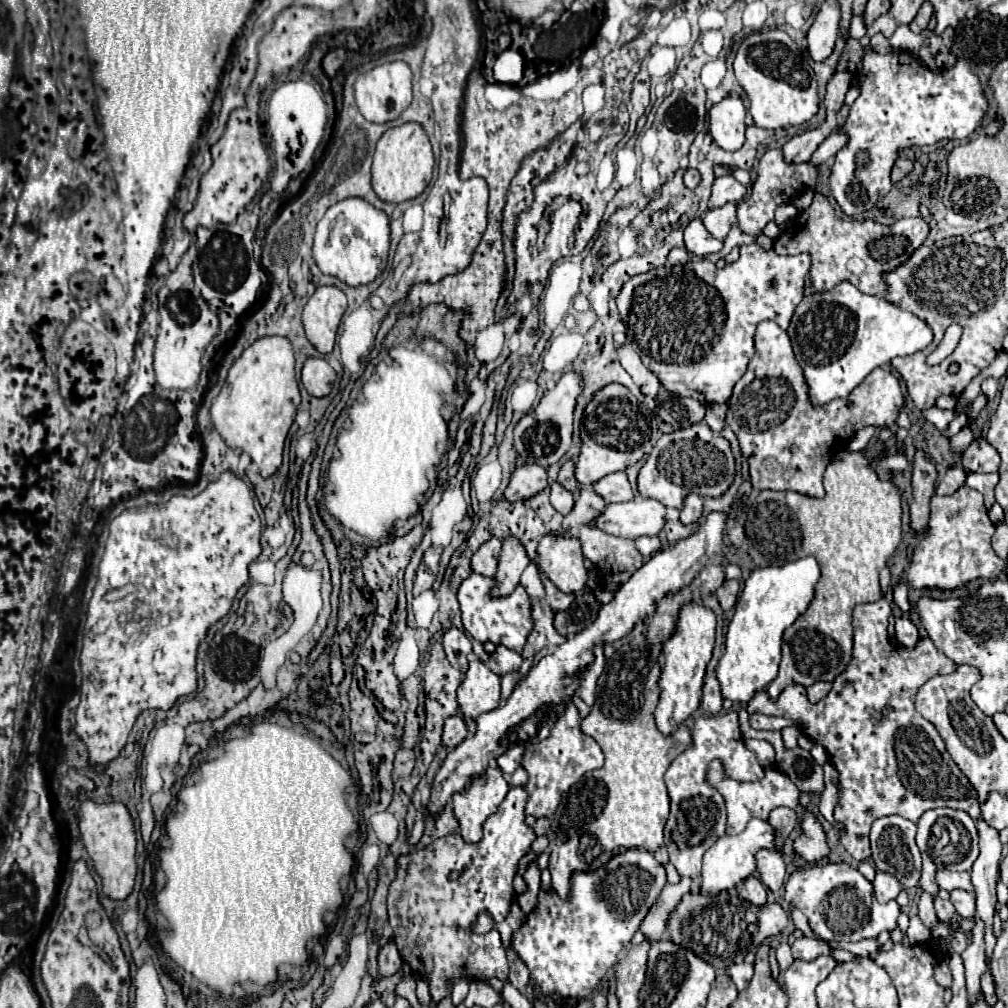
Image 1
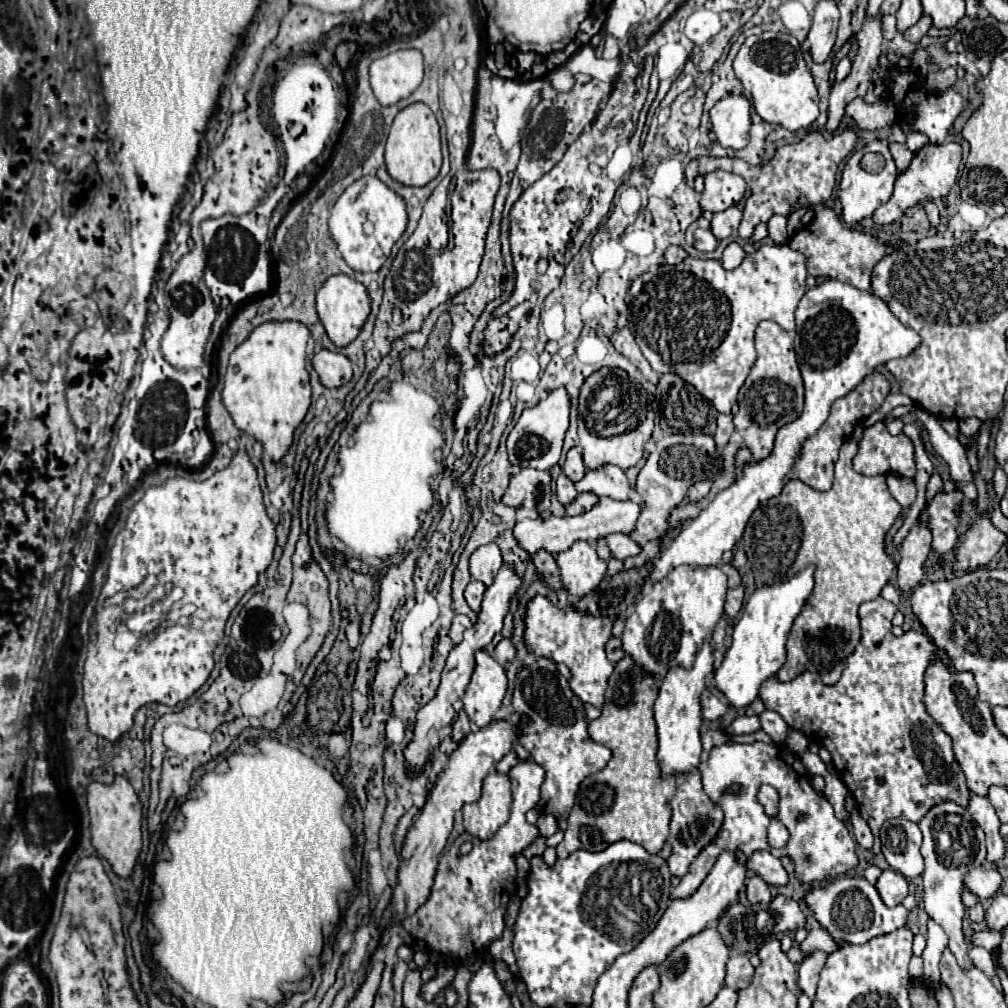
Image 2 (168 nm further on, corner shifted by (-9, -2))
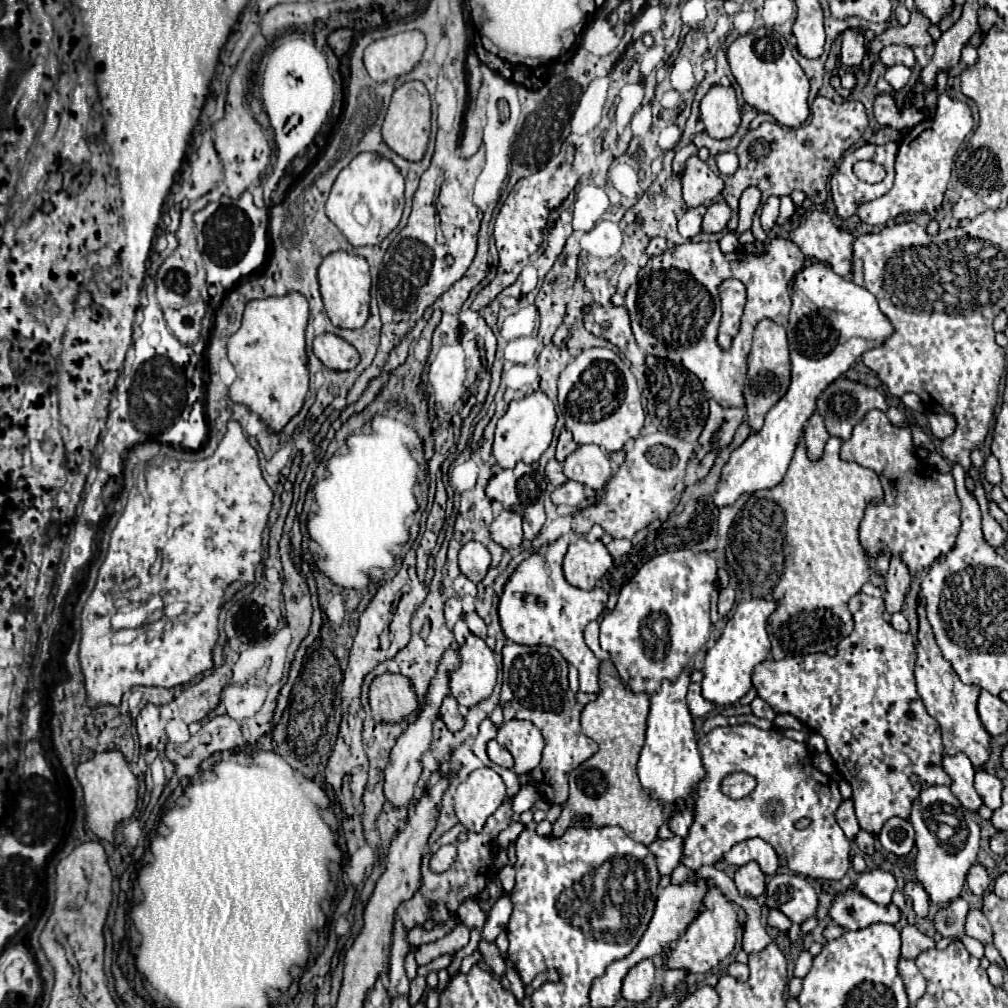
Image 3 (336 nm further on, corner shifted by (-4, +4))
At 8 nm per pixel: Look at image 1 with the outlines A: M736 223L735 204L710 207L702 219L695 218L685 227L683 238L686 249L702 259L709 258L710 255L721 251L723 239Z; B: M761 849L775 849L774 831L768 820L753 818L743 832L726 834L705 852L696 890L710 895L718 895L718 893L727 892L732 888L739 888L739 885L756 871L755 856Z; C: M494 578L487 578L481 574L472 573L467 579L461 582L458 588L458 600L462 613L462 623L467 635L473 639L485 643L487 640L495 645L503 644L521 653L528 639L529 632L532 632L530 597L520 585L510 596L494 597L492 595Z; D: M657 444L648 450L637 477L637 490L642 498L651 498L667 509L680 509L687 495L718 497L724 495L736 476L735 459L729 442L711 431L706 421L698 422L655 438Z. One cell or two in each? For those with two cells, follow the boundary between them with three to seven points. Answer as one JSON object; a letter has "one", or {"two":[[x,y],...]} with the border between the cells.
{"A":{"two":[[702,219],[704,228],[721,241]]},"B":"one","C":"one","D":"one"}

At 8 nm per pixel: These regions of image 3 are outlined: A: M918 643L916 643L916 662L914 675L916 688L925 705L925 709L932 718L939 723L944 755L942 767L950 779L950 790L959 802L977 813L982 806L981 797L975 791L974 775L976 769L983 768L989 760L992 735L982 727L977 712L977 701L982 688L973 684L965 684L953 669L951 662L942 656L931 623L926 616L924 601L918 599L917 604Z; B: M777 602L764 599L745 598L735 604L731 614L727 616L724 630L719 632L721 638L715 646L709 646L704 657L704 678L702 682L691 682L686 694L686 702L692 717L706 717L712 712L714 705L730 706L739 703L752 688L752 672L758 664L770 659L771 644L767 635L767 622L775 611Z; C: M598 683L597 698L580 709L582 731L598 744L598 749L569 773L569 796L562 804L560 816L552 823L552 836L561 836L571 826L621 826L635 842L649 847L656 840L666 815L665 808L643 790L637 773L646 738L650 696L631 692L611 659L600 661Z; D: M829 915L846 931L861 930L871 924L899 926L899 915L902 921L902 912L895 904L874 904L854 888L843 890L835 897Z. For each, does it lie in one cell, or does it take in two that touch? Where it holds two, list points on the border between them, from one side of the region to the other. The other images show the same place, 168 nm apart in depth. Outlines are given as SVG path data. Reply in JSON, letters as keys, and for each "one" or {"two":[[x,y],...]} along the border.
{"A":{"two":[[944,754],[949,753],[952,755],[961,752],[976,768]]},"B":{"two":[[700,683],[701,694],[713,705]]},"C":"one","D":"one"}

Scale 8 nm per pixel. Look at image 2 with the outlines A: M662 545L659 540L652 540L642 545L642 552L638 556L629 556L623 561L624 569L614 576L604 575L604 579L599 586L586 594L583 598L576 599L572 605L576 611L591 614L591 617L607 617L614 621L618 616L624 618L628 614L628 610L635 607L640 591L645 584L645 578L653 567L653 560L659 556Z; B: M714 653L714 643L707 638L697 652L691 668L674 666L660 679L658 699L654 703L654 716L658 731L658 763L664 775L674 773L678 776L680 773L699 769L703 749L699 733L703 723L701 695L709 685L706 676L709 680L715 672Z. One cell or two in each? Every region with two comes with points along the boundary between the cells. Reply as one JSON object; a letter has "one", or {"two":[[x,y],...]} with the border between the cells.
{"A":{"two":[[651,563],[637,566],[624,569]]},"B":"one"}

